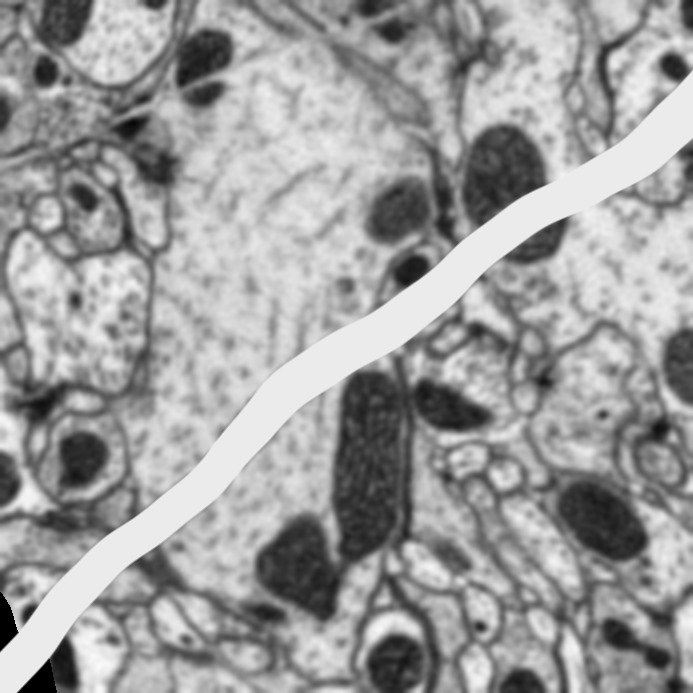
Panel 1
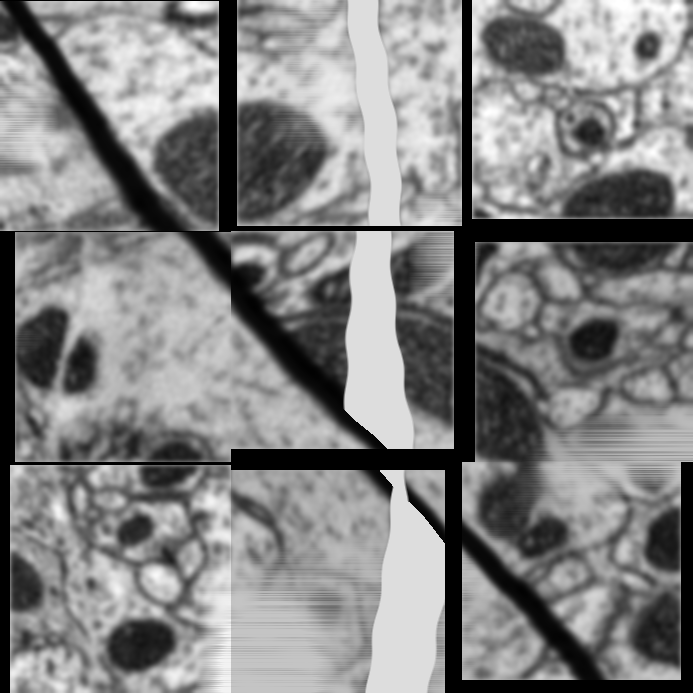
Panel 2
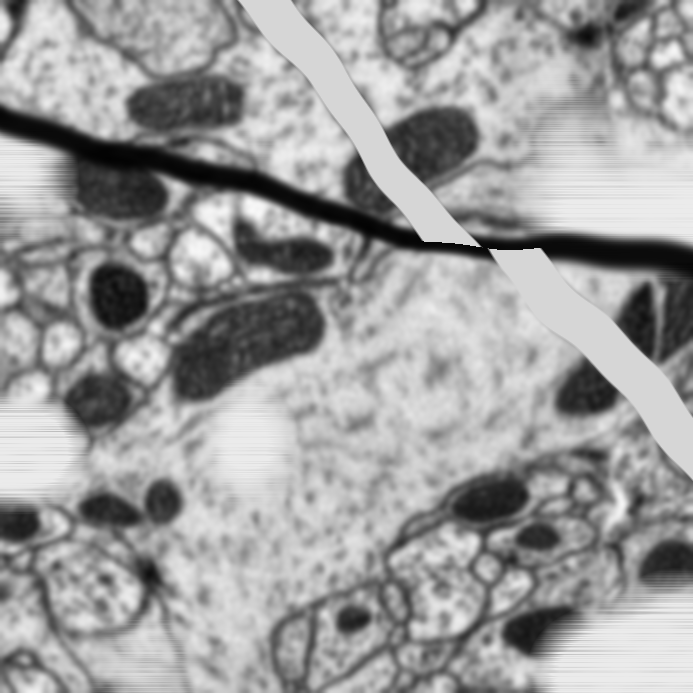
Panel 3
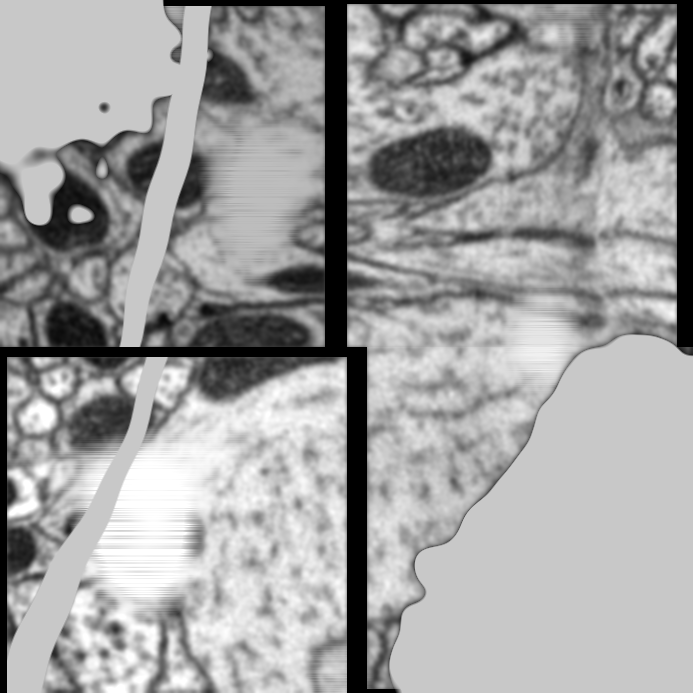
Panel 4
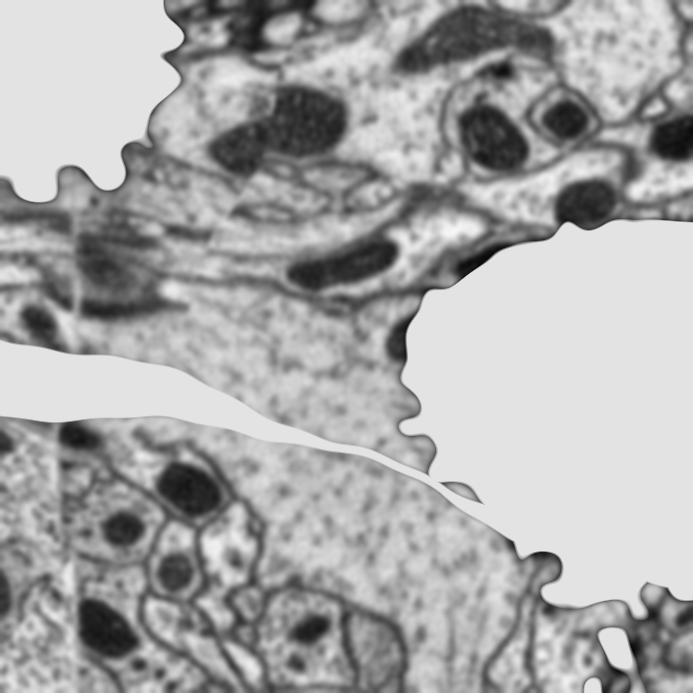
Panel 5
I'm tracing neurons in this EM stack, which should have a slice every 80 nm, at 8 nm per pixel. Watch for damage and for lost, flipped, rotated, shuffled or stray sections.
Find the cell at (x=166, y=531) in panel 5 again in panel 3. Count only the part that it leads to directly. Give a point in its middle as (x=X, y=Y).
(x=486, y=567)

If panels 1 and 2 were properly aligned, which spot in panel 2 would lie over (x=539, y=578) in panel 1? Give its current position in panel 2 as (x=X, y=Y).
(x=657, y=309)

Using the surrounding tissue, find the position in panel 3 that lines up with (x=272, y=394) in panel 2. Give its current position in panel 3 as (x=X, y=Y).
(x=377, y=442)

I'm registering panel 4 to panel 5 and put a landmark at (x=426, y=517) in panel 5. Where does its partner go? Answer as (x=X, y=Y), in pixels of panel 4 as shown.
(x=295, y=531)

